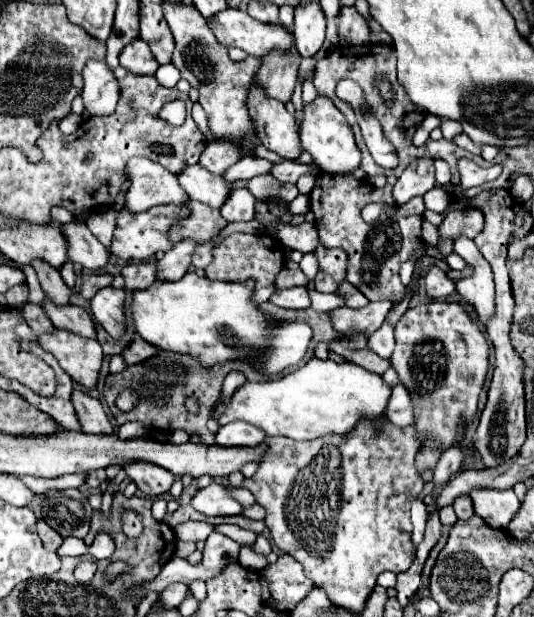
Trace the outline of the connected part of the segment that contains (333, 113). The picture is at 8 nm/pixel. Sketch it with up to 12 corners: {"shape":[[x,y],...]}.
{"shape":[[328,97],[304,107],[302,147],[324,173],[360,167],[346,117]]}

